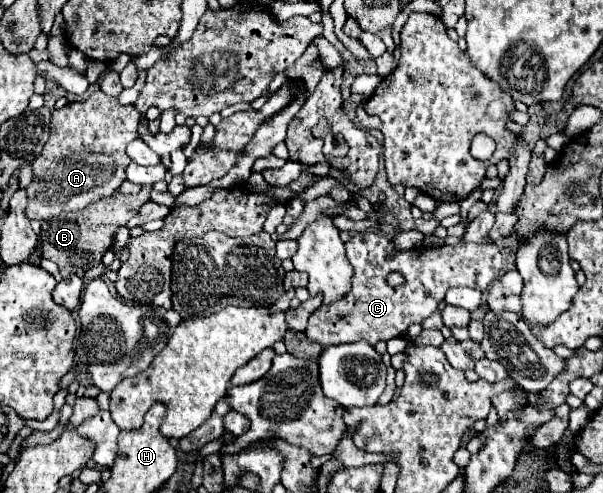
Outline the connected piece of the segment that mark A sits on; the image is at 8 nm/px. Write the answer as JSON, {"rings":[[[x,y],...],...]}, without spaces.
{"rings":[[[100,91],[92,93],[86,101],[68,103],[64,109],[52,111],[50,137],[48,137],[42,153],[32,163],[34,177],[26,189],[28,219],[46,221],[50,217],[60,215],[62,211],[80,211],[86,205],[90,205],[102,197],[110,197],[120,187],[120,183],[126,179],[126,165],[130,163],[126,159],[126,145],[138,137],[138,131],[136,131],[138,119],[140,119],[140,113],[134,109],[134,105],[124,107],[118,103],[118,99],[102,95]]]}

